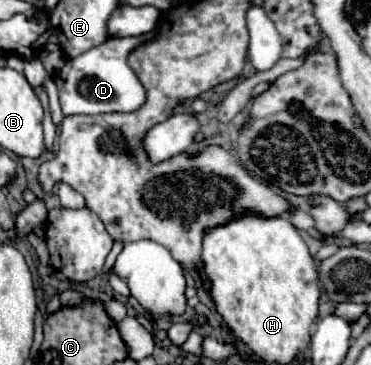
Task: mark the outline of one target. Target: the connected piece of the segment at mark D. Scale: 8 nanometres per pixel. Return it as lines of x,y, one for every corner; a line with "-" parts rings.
153,32
137,38
107,38
89,52
67,58
67,62
53,72
53,82
59,90
63,114
105,114
105,112
133,112
145,102
145,88
127,64
127,54
141,42
153,38

